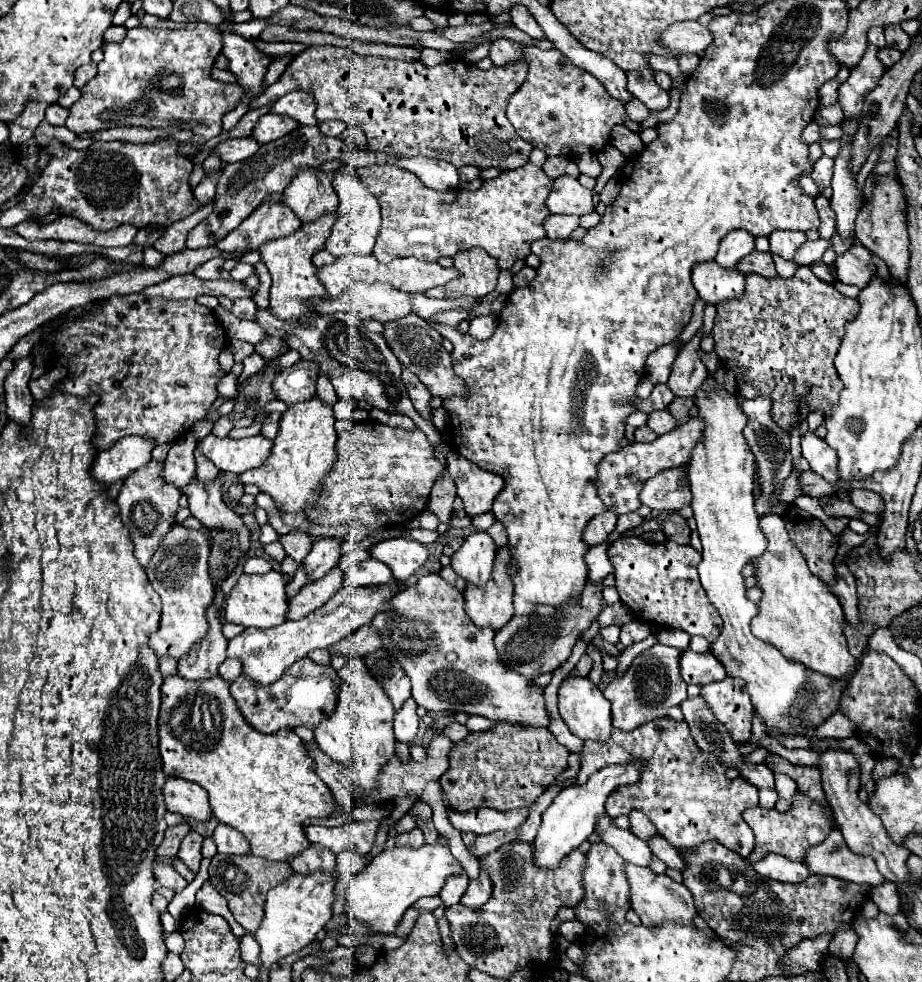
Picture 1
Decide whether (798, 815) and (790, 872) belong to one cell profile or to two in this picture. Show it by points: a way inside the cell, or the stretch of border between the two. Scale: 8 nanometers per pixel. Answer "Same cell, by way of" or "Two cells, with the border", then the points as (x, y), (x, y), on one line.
Two cells, with the border (753, 864), (760, 862), (769, 854), (778, 854), (791, 859), (793, 862), (803, 862)

